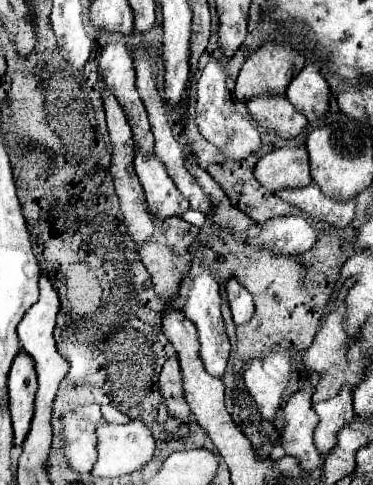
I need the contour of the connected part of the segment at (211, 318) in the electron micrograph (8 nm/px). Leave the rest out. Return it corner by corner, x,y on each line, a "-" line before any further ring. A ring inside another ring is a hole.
203,270
203,274
199,274
199,278
193,280
187,304
183,306
183,312
187,318
191,318
191,322
195,322
197,332
199,332
199,342
201,342
201,360
205,364
205,370
211,376
221,378
227,366
227,358
229,358
229,338
225,334
225,324
221,318
221,294
219,294
219,284
215,282
213,274
209,270

